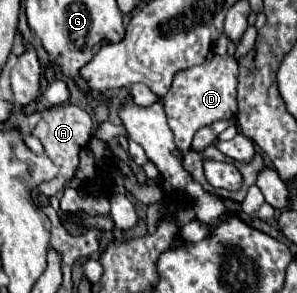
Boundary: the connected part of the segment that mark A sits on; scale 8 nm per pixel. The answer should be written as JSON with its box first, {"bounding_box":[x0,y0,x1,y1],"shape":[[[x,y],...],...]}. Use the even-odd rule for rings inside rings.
{"bounding_box":[31,103,94,203],"shape":[[[64,103],[64,105],[58,105],[58,107],[52,107],[48,111],[42,113],[42,119],[38,121],[38,125],[34,127],[32,135],[36,139],[40,139],[42,147],[44,147],[44,155],[48,155],[54,165],[58,167],[58,175],[52,179],[52,181],[44,181],[44,185],[38,185],[38,187],[32,191],[31,195],[35,203],[38,203],[38,194],[41,193],[50,197],[50,195],[56,195],[60,190],[63,190],[68,181],[74,177],[76,169],[78,169],[78,153],[80,149],[90,141],[92,137],[92,131],[94,131],[94,125],[92,125],[92,119],[86,111],[82,111],[80,107],[76,105],[70,105],[70,103]]]}

